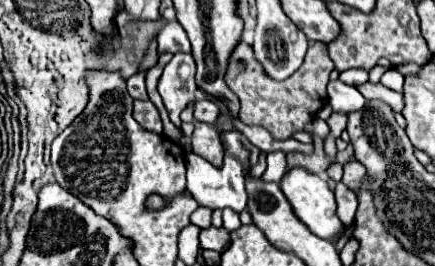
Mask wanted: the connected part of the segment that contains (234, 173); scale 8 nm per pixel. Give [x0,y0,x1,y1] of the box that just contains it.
[185,128,261,212]

